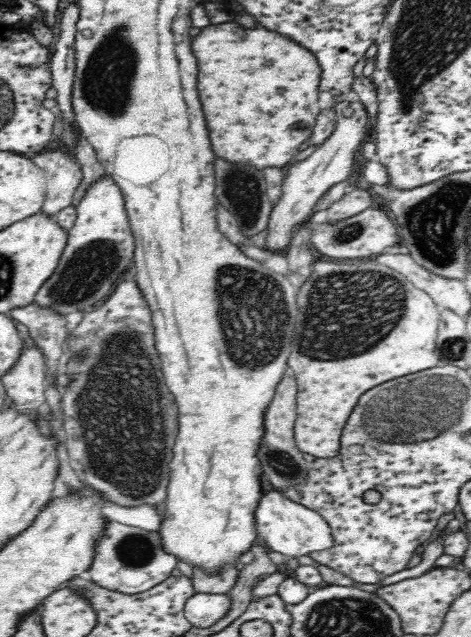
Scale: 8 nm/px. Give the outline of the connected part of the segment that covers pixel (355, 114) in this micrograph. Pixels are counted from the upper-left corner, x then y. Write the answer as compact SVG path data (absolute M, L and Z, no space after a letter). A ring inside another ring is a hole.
M341 101L335 107L336 125L333 132L304 160L294 161L284 178L279 200L272 209L268 221L269 237L267 247L272 252L284 249L292 242L293 230L297 224L303 224L313 214L319 200L337 184L345 182L353 172L355 152L361 150L362 144L368 139L371 129L369 112L361 101Z

